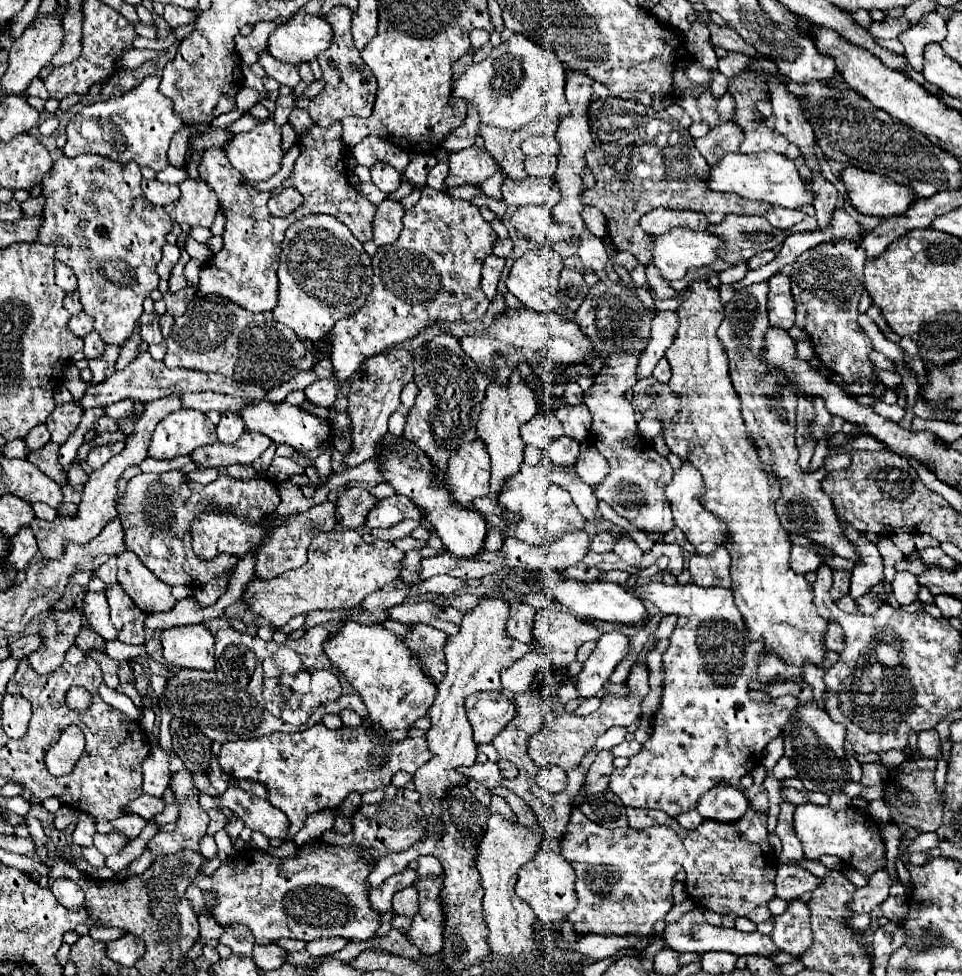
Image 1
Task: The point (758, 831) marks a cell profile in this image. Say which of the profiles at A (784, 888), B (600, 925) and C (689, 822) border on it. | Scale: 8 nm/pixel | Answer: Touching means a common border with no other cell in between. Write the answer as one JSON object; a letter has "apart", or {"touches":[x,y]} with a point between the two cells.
{"A":{"touches":[774,879]},"B":{"touches":[684,846]},"C":{"touches":[690,829]}}

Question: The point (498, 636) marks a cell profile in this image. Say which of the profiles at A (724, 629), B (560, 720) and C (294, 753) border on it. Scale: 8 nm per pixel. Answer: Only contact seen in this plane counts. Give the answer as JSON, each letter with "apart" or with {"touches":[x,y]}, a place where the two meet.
{"A":"apart","B":"apart","C":{"touches":[429,758]}}

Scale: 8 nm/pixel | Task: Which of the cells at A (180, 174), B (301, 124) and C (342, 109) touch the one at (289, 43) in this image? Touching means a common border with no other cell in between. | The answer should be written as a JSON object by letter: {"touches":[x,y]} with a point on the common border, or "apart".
{"A":"apart","B":"apart","C":{"touches":[331,38]}}

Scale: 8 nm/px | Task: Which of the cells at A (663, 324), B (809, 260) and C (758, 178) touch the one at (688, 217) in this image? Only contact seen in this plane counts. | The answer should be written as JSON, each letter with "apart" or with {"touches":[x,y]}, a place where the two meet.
{"A":"apart","B":"apart","C":"apart"}

